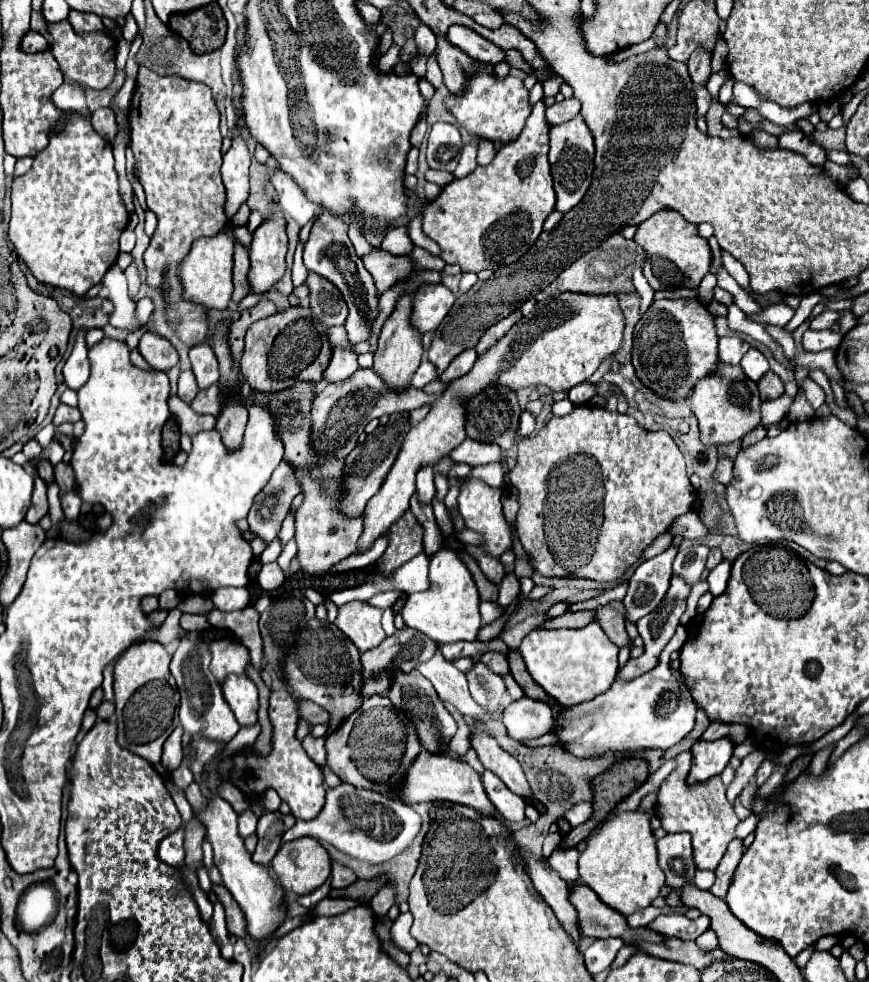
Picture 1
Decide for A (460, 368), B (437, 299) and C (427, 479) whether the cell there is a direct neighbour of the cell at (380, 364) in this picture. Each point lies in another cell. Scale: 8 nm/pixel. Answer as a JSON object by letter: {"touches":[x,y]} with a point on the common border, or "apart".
{"A":"apart","B":{"touches":[410,315]},"C":"apart"}

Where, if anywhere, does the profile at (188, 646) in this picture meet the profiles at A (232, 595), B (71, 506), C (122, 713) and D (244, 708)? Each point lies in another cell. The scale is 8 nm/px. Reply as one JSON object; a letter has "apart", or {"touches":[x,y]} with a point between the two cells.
{"A":"apart","B":"apart","C":{"touches":[176,688]},"D":{"touches":[229,705]}}

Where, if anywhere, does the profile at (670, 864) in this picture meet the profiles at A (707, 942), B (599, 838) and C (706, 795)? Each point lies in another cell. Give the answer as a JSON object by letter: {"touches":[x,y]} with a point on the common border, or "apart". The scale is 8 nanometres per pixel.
{"A":"apart","B":{"touches":[658,862]},"C":{"touches":[690,844]}}

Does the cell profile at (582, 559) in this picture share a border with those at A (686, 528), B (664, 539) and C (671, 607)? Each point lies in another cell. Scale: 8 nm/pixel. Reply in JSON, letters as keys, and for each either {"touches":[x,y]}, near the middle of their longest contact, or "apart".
{"A":{"touches":[676,517]},"B":{"touches":[651,542]},"C":"apart"}

